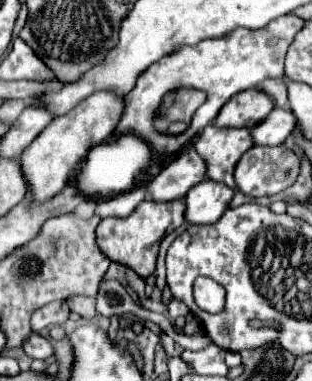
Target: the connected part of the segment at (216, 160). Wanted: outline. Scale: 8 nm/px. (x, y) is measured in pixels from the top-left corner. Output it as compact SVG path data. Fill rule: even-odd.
M207 125L195 141L195 151L207 165L207 179L219 181L235 189L233 169L241 155L253 147L247 129L219 129Z

